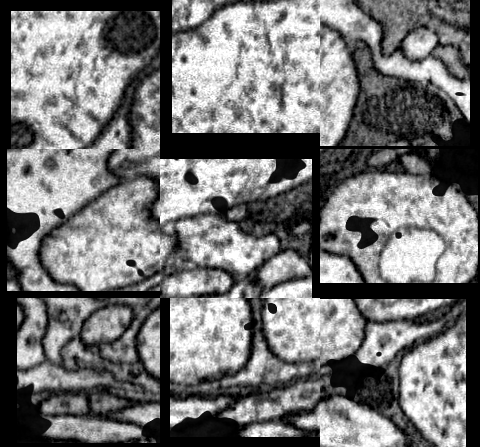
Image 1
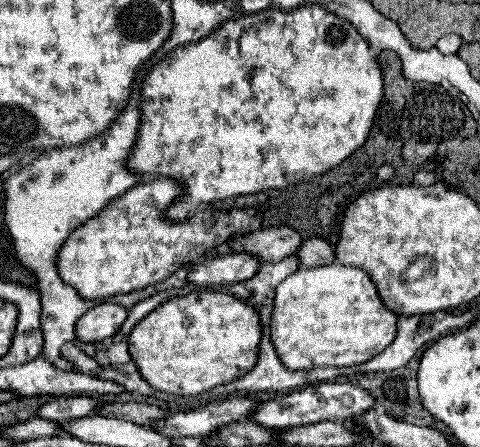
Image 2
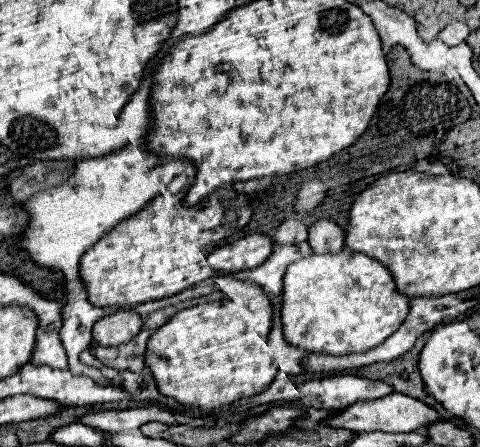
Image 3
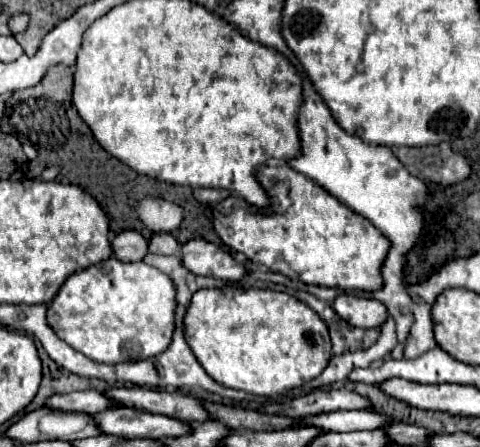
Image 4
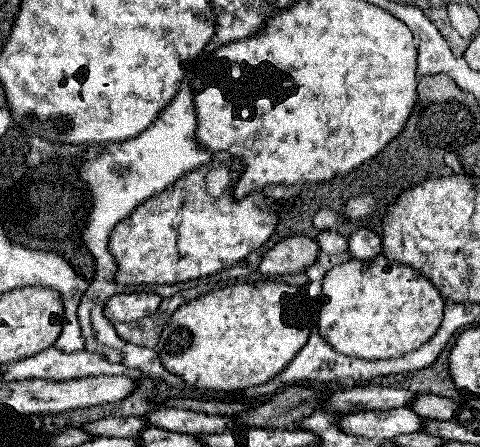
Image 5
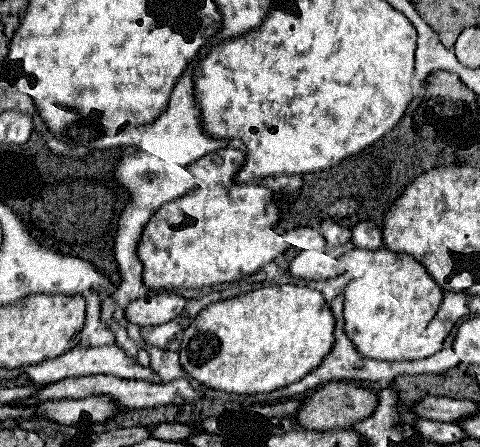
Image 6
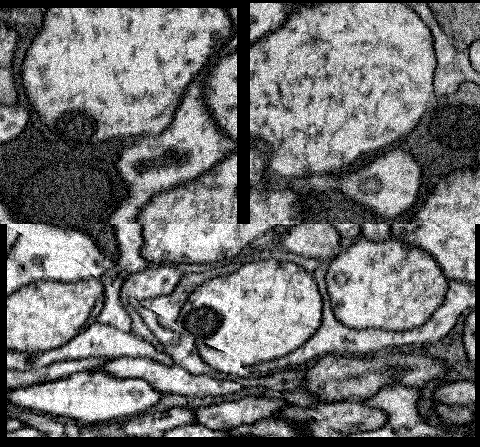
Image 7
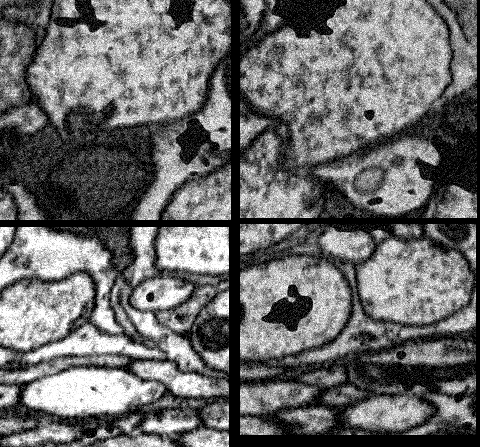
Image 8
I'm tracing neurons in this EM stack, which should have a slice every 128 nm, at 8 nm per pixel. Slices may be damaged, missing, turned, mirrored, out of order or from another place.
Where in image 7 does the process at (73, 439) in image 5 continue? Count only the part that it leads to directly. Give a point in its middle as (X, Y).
(156, 424)

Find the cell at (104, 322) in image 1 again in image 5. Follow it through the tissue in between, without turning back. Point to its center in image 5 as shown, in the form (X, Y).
(122, 308)

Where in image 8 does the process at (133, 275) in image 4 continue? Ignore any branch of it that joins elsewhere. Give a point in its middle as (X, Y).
(415, 284)

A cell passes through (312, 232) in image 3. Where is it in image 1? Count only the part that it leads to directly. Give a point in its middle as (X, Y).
(289, 266)

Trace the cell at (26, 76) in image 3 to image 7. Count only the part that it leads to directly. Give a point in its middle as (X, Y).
(132, 18)

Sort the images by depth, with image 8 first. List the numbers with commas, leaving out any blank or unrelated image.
8, 7, 6, 5, 4, 3, 2, 1

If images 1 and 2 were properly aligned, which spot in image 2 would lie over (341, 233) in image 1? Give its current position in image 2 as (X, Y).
(344, 248)

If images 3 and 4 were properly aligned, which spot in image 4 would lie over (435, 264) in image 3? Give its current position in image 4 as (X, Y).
(37, 276)

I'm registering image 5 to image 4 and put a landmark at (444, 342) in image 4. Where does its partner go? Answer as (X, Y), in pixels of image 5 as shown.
(35, 342)

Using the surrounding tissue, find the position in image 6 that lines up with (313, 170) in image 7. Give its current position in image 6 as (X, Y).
(302, 165)

